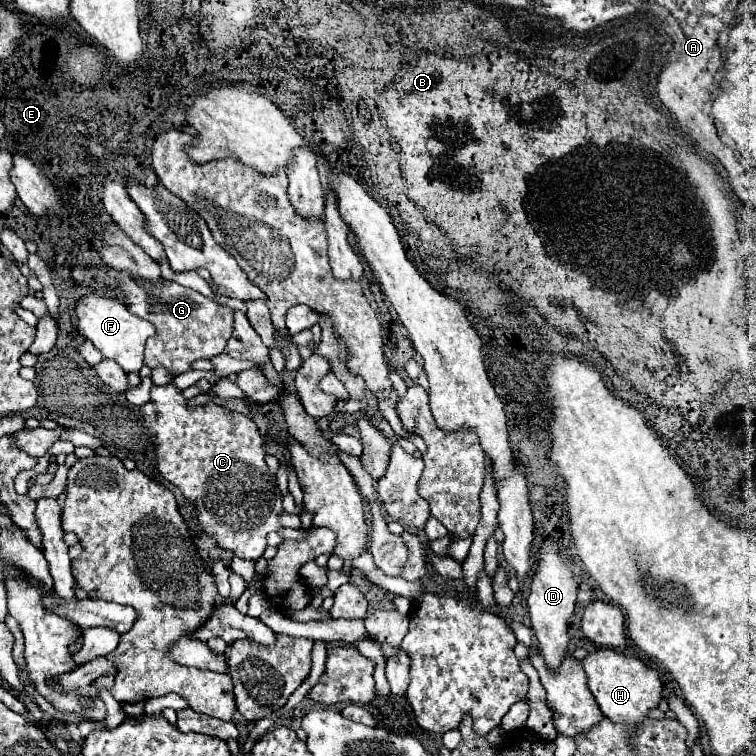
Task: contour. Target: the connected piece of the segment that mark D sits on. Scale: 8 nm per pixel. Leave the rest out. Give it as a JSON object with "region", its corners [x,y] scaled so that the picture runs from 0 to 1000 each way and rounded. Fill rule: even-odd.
{"region":[[[724,713],[721,721],[716,724],[713,750],[702,769],[702,784],[697,800],[700,800],[702,832],[713,851],[713,864],[729,888],[739,885],[745,869],[753,864],[753,819],[761,806],[761,792],[763,792],[763,769],[753,755],[753,750],[745,745],[734,718]]]}

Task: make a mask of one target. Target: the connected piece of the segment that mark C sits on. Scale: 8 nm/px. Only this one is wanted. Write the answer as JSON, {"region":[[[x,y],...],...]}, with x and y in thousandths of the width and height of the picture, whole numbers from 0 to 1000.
{"region":[[[229,509],[202,512],[200,528],[187,538],[187,544],[194,565],[205,575],[210,626],[221,636],[231,639],[242,649],[242,655],[258,668],[261,687],[269,694],[269,702],[287,710],[287,718],[295,726],[308,729],[319,739],[340,742],[348,735],[353,724],[353,713],[351,713],[353,705],[369,702],[372,697],[388,697],[388,700],[398,697],[396,681],[382,681],[372,671],[372,652],[366,636],[356,626],[351,612],[348,581],[329,552],[319,546],[308,546],[287,533],[274,533],[261,541],[245,541],[245,525],[239,522],[239,515]]]}

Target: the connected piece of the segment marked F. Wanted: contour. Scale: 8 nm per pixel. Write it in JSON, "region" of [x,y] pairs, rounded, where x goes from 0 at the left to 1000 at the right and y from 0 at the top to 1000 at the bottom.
{"region":[[[115,390],[104,403],[102,403],[102,433],[104,440],[123,451],[123,456],[142,472],[157,480],[168,493],[184,491],[189,485],[189,464],[192,464],[192,451],[205,440],[202,430],[176,414],[168,411],[168,406],[152,396],[142,393],[128,393],[128,390]]]}

